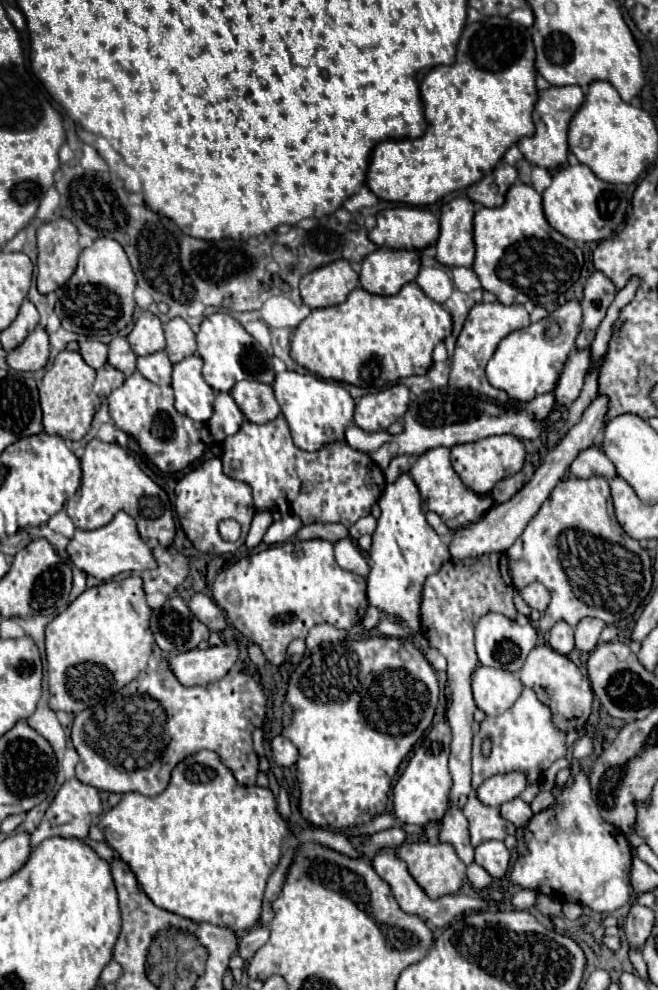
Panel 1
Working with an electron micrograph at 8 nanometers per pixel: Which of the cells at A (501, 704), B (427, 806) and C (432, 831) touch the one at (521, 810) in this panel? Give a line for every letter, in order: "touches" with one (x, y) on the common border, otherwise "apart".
A: apart
B: apart
C: apart

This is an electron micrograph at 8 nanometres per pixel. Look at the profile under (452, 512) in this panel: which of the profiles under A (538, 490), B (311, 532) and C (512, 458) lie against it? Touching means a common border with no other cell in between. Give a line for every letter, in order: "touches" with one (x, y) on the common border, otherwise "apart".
A: touches (466, 525)
B: apart
C: touches (461, 478)

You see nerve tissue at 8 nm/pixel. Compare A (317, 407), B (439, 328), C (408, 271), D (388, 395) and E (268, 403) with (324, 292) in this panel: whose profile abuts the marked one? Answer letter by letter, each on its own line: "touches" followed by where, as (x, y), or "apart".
A: apart
B: touches (338, 303)
C: touches (358, 278)
D: apart
E: apart

